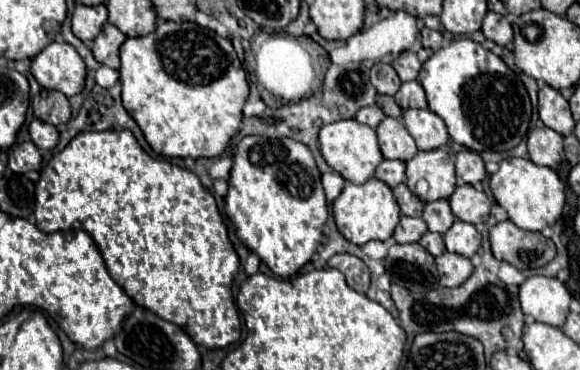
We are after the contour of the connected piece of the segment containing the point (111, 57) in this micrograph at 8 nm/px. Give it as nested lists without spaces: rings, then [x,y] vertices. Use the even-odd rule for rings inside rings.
[[[107,23],[101,33],[95,37],[93,41],[93,55],[99,63],[111,67],[111,69],[119,69],[119,47],[125,41],[125,35],[111,23]]]

